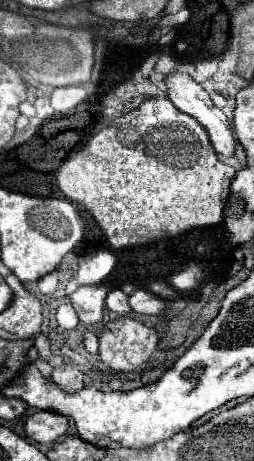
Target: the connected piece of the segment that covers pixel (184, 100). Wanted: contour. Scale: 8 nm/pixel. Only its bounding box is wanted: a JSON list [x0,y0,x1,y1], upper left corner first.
[165,73,237,157]

